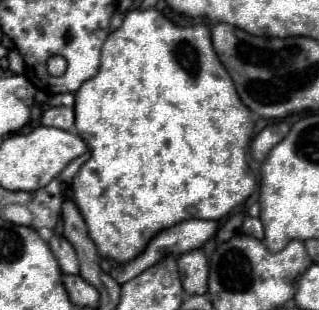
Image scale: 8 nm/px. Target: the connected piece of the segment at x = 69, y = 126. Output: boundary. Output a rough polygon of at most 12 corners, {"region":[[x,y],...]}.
{"region":[[47,108],[43,126],[73,130],[73,108]]}

